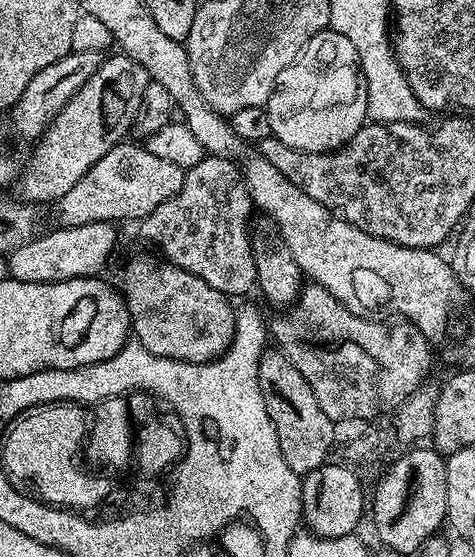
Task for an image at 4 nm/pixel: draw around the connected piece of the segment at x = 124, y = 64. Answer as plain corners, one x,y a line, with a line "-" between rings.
123,55
115,56
101,60
98,71
94,71
78,95
62,107
33,146
32,159
25,169
23,166
16,181
21,200
36,205
44,201
57,202
106,151
129,136
134,111
138,111
138,103
142,103
142,91
146,91
150,78
142,63
134,63
134,59

